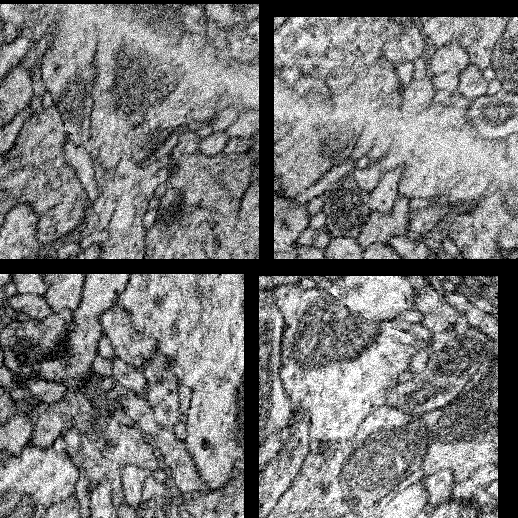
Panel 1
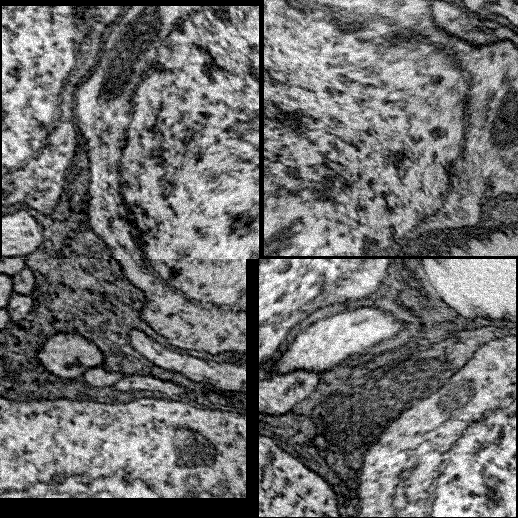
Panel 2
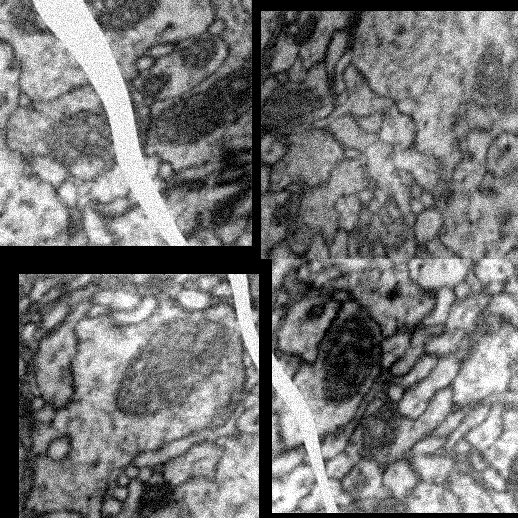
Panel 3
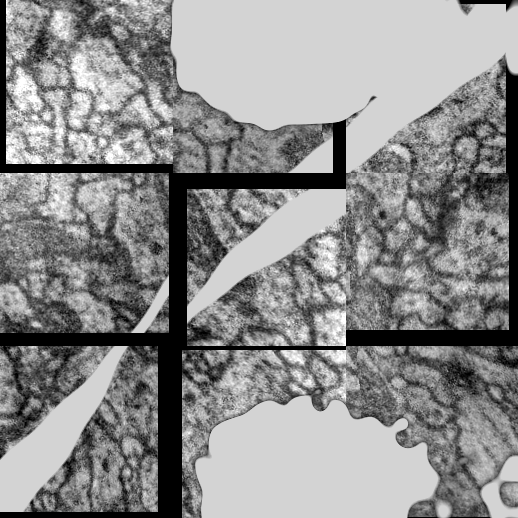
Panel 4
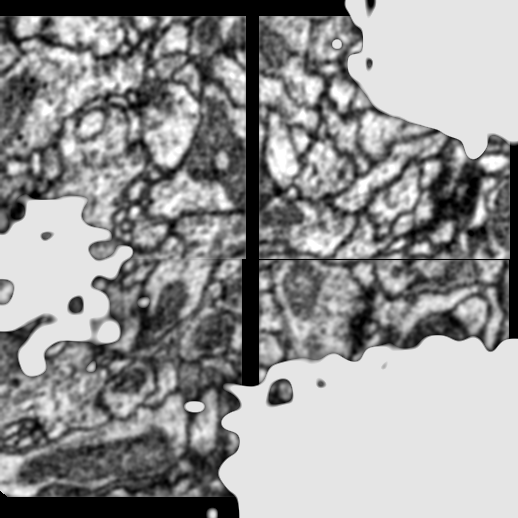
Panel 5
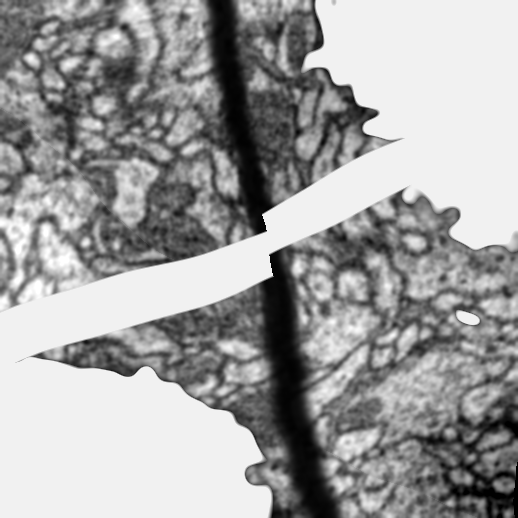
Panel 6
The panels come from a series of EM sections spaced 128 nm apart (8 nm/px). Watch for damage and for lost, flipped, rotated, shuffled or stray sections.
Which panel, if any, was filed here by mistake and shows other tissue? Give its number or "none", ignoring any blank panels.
2

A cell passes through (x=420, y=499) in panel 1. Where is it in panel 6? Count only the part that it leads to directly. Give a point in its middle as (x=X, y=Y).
(x=353, y=444)

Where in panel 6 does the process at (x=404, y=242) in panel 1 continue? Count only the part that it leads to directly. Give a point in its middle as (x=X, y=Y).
(x=353, y=285)

